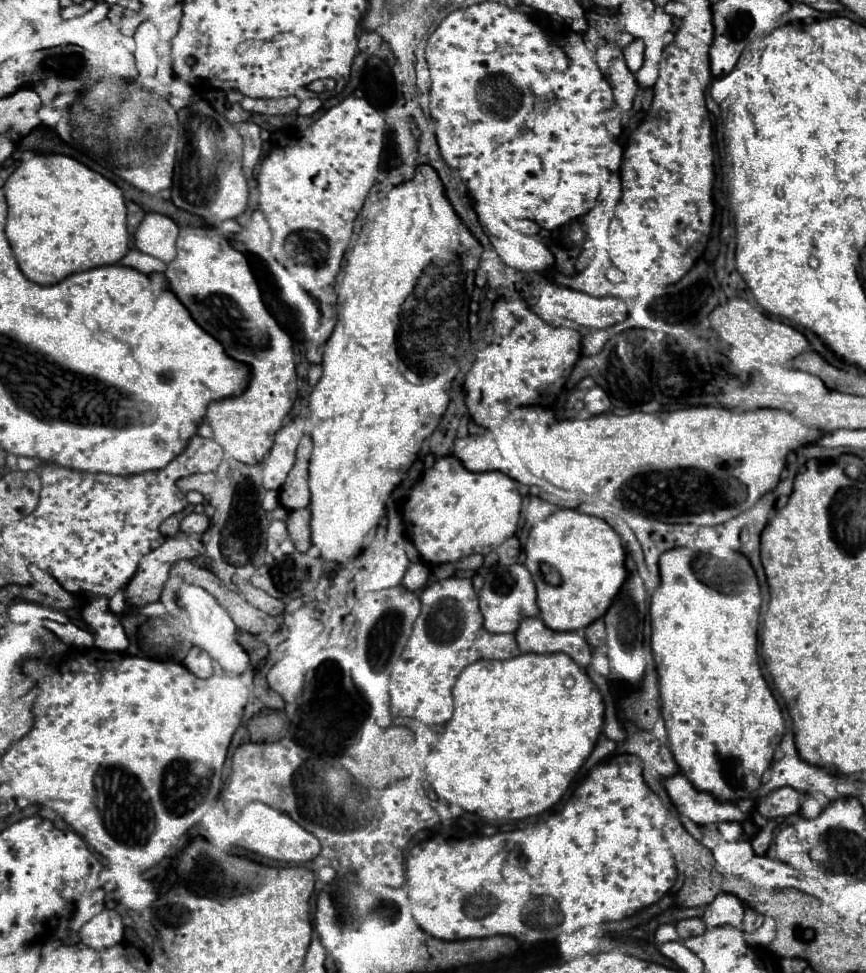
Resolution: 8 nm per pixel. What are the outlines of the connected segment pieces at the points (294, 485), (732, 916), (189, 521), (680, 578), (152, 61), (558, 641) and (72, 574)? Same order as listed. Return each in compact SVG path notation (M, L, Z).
M305 435L297 447L297 461L293 469L289 471L285 483L279 489L279 503L289 509L303 509L309 505L309 489L307 489L307 463L311 457L313 441L309 435Z
M719 893L707 907L703 921L707 927L717 927L717 925L733 925L741 927L743 923L743 913L745 905L739 897L731 893Z
M189 513L183 523L181 523L181 531L187 535L203 535L209 529L211 521L205 513Z
M691 547L667 549L659 561L659 585L649 599L651 655L659 673L661 717L667 727L667 741L685 777L715 797L741 801L759 787L763 771L769 767L775 747L781 743L785 723L779 705L761 675L757 657L761 587L757 573L743 553L737 559L713 559Z
M141 21L139 27L135 29L135 69L139 73L139 77L155 77L157 73L157 63L159 63L159 55L157 55L157 43L159 43L159 31L155 27L155 23L151 21Z
M523 617L519 621L515 637L523 653L563 651L581 667L587 667L591 663L591 647L583 631L551 631L539 617Z
M191 435L187 439L185 449L179 455L175 455L165 467L133 473L133 475L91 473L91 471L81 471L73 467L63 467L59 463L45 463L41 467L43 487L41 487L37 507L31 513L27 513L23 519L11 523L9 527L3 527L3 533L1 533L3 541L7 549L11 549L13 553L19 553L29 563L53 575L65 591L69 591L75 597L81 597L83 601L81 617L87 623L87 627L93 631L95 645L99 649L125 651L129 641L125 637L119 615L109 611L109 601L119 589L123 589L131 581L131 577L137 571L139 559L147 555L151 549L157 549L165 541L163 533L159 531L161 523L189 505L185 493L181 493L175 487L175 479L197 473L197 471L213 471L217 469L221 459L223 459L223 449L215 439Z

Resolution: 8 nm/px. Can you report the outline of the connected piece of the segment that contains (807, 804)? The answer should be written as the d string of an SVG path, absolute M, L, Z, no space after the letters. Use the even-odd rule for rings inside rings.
M805 797L805 799L801 801L797 813L799 813L799 817L803 817L803 819L815 819L821 811L823 811L823 807L821 807L813 797Z

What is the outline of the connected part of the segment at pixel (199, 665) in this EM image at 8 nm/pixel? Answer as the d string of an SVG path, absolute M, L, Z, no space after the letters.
M199 647L189 649L189 653L183 659L183 665L195 677L209 677L213 673L213 659L207 655L207 651L203 651Z

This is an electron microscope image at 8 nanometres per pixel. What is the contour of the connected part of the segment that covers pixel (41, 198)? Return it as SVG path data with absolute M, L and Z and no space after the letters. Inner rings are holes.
M65 155L23 161L5 181L7 241L21 273L37 285L55 285L73 273L117 265L129 247L125 203L117 185Z

